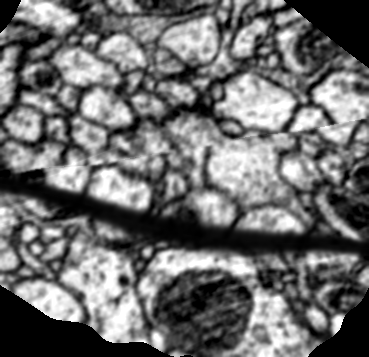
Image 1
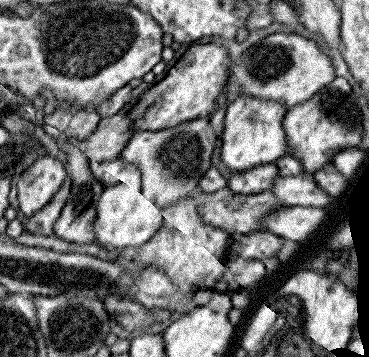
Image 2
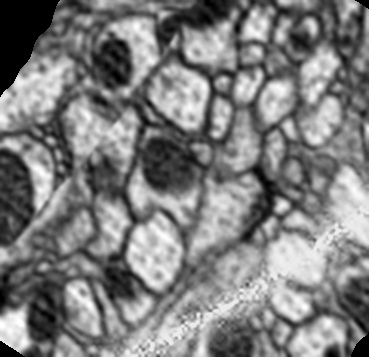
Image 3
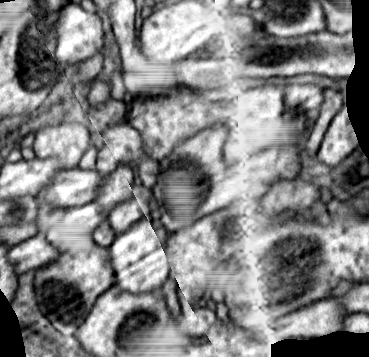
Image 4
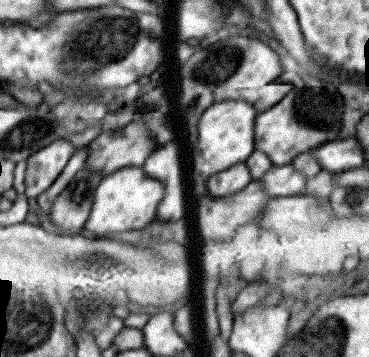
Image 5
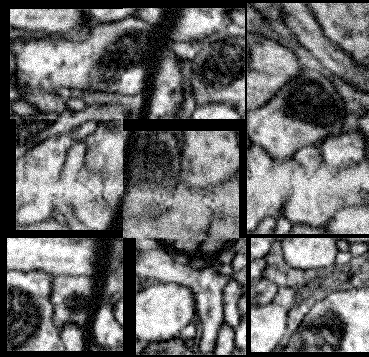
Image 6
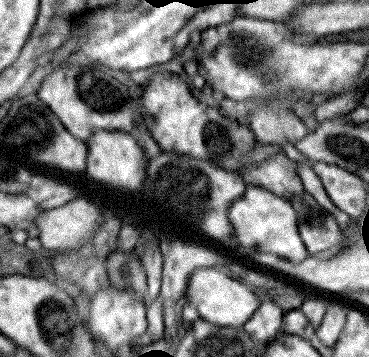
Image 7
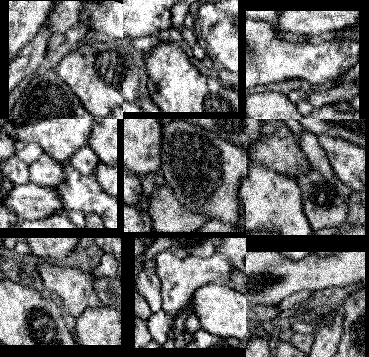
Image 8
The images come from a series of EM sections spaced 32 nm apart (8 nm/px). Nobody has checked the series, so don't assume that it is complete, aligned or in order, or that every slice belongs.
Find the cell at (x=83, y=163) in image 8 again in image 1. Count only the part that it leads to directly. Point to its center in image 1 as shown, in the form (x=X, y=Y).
(x=76, y=158)

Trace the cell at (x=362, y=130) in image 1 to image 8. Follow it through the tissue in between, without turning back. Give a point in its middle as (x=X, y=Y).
(x=286, y=356)

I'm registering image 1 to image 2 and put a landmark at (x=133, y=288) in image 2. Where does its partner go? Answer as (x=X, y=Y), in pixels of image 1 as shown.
(x=311, y=177)

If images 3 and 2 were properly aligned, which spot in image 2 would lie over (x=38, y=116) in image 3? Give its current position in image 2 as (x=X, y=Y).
(x=181, y=28)

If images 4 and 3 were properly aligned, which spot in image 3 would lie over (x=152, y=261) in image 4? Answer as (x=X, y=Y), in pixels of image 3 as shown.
(x=170, y=102)

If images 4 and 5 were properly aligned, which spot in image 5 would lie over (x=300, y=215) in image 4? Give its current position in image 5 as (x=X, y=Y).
(x=70, y=98)

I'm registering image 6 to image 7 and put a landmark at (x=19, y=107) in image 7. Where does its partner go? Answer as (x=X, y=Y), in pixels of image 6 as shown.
(x=322, y=83)

